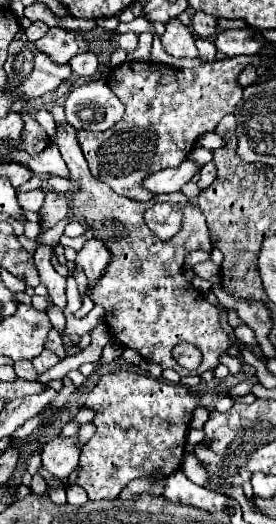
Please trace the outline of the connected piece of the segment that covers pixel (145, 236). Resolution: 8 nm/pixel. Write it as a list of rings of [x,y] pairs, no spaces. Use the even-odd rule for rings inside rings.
[[[56,126],[56,140],[54,140],[54,144],[58,146],[58,150],[60,150],[60,154],[62,154],[66,166],[68,166],[68,170],[72,174],[72,178],[80,184],[80,192],[76,192],[72,196],[72,212],[74,212],[74,216],[82,224],[94,228],[96,230],[96,238],[100,238],[110,248],[110,252],[112,252],[112,262],[108,264],[106,274],[98,280],[98,284],[92,290],[92,302],[94,304],[102,304],[104,310],[106,310],[104,322],[110,328],[112,340],[120,342],[126,348],[138,350],[142,354],[142,358],[152,360],[152,362],[160,364],[162,368],[176,370],[180,376],[202,374],[206,370],[214,370],[220,364],[218,358],[222,354],[226,354],[226,348],[228,348],[230,340],[228,340],[226,332],[220,326],[220,312],[218,312],[218,308],[208,304],[206,298],[182,276],[182,264],[184,264],[184,258],[186,258],[188,252],[192,252],[192,250],[206,250],[206,252],[210,252],[212,250],[212,244],[210,244],[210,238],[208,238],[208,226],[206,226],[206,220],[204,220],[202,212],[198,208],[190,206],[188,198],[182,192],[162,194],[162,196],[152,198],[150,202],[156,202],[156,204],[158,202],[168,202],[168,204],[182,204],[184,206],[184,210],[182,210],[184,212],[184,220],[182,220],[180,231],[167,241],[158,240],[158,236],[154,236],[154,232],[150,232],[150,228],[144,222],[144,212],[152,204],[150,202],[134,202],[134,200],[128,200],[126,196],[118,196],[106,184],[96,180],[90,174],[90,170],[88,170],[88,164],[84,160],[82,150],[80,150],[80,144],[78,144],[74,128],[70,128],[70,126],[60,128],[60,126]],[[178,342],[192,342],[192,344],[196,344],[202,350],[202,364],[194,372],[188,372],[178,362],[174,362],[172,348]]]

